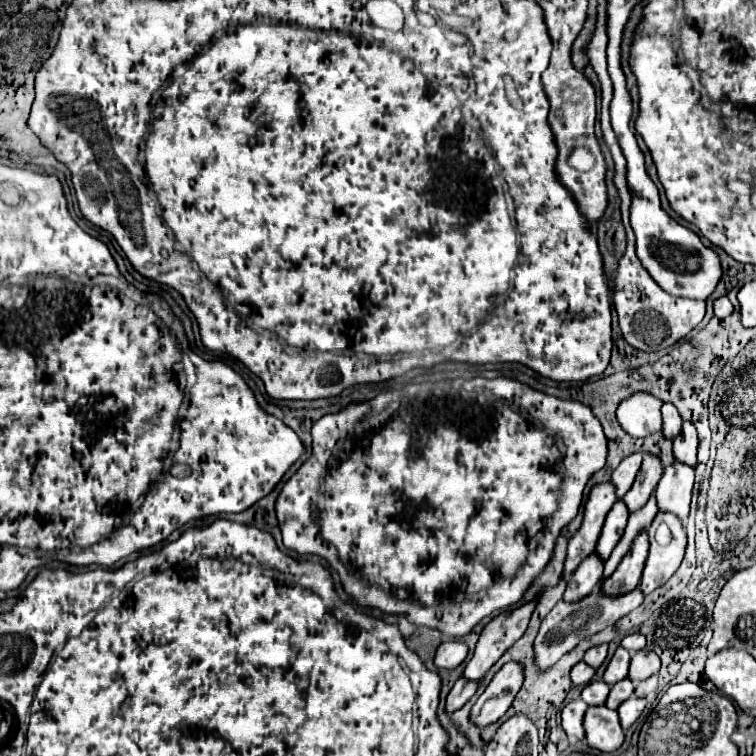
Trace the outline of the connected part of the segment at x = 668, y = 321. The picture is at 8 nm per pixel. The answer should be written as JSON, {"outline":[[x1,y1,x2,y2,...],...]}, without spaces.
{"outline":[[632,229,628,235,626,253,620,259,620,265,618,265,618,271,614,273,614,277,616,277,616,289,612,293,612,299,616,303,622,335,632,347,636,347,640,351,660,351,660,349,672,347,680,339,684,339,704,319,704,313,706,313,704,301,668,295,654,283,654,279,640,265,636,253,634,253]]}

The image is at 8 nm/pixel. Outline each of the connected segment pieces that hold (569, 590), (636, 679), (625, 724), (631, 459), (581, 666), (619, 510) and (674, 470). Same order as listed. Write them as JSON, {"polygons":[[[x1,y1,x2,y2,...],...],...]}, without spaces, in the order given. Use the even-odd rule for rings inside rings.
{"polygons":[[[592,553,588,559,584,559,584,563,568,579,564,599,578,601,578,599,586,597,602,579,602,567,604,567,604,561,596,553]],[[640,649,638,653,634,653,632,661,630,661,630,673,628,679,632,679,634,685,638,685,640,681,656,675,660,669,660,659,654,651,650,649]],[[632,695,630,699,626,699,626,701,618,707,622,729,628,729,628,727,640,717,640,713,644,711,644,707,646,707,646,699,640,699,640,697,636,697,636,695]],[[636,451,634,455,628,455,628,457,614,469,610,481,616,485,616,495,618,495,618,499,632,487,634,477,636,477,636,473,638,473,638,469,640,469,640,463,642,463,642,453]],[[584,661,576,663,572,667,572,671,570,671,570,677,572,677,574,685,586,685,586,683,590,683,592,675,594,675,594,669,588,667,588,663,584,663]],[[622,499,614,503,614,507,610,509,608,517,606,517,606,523,602,527,602,535,598,539,598,545,596,545,596,553,606,561,612,553,612,549,616,547,616,543,620,541,622,533,624,533,624,527,626,527,626,521,628,521,628,507,624,507]],[[672,463,664,469,664,475,656,487,656,499,660,511,670,511,686,521,690,511,690,497,694,487,694,469,686,463]]]}

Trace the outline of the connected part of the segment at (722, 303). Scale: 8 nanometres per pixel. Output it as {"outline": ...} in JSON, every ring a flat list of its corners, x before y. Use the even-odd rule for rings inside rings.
{"outline":[[718,297,718,299,714,301,714,315,716,315,716,317,728,317,732,311,734,311,734,307,732,307,732,303,728,301,728,297]]}

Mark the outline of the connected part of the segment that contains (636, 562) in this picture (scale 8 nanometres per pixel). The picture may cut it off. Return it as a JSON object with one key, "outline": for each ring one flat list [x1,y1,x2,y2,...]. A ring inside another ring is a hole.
{"outline":[[642,531,632,543,632,551,628,551,628,555,622,559,612,577,604,581,602,589,608,595,622,595,636,589,640,585,640,575,644,571,646,557,648,557,648,535,646,531]]}

